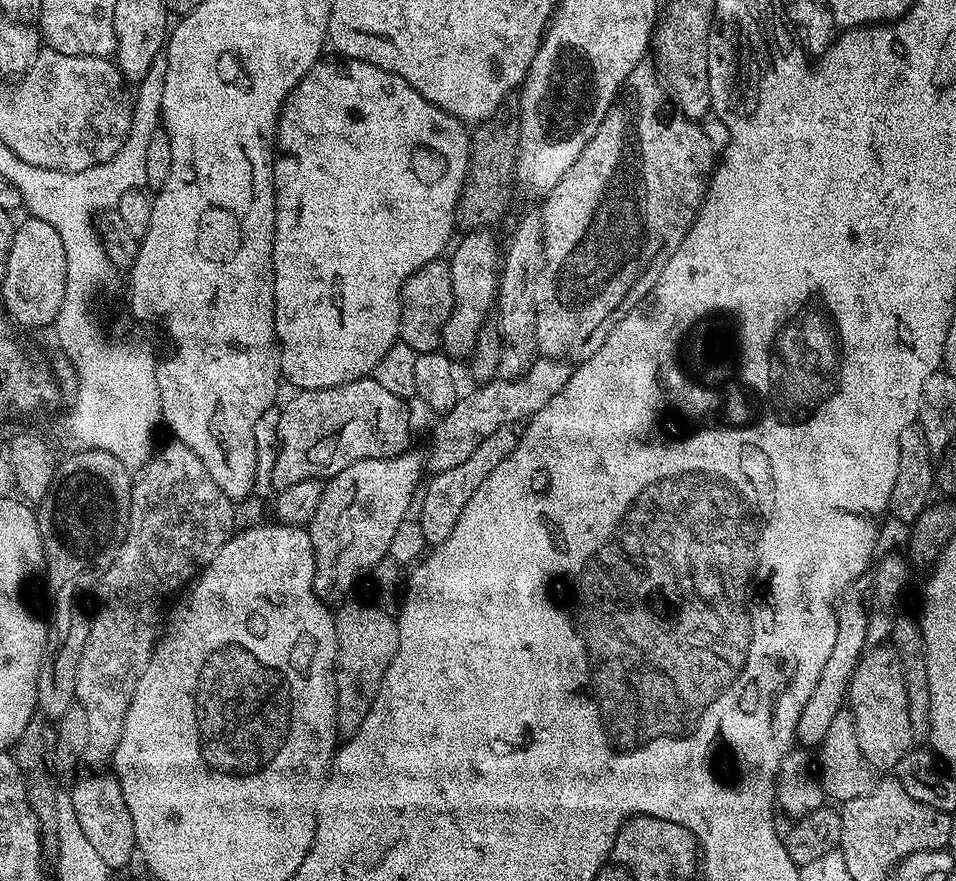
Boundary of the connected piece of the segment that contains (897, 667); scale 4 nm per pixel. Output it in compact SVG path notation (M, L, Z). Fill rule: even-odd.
M892 646L869 647L860 657L854 674L848 680L847 707L854 718L854 726L858 734L858 744L865 760L873 769L895 769L897 762L902 759L914 746L912 740L912 716L908 713L908 688L904 685L904 668L900 665L900 656Z

